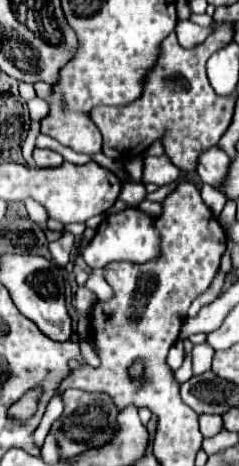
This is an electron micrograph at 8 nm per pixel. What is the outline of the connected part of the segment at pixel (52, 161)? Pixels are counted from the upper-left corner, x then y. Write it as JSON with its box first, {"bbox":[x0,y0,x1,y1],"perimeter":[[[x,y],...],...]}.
{"bbox":[33,146,63,168],"perimeter":[[[35,146],[35,150],[33,150],[33,160],[35,160],[35,164],[41,166],[41,168],[45,168],[45,166],[59,166],[59,164],[63,162],[63,158],[61,158],[57,152],[53,152],[53,150],[43,150],[43,148],[37,148],[37,146]]]}

